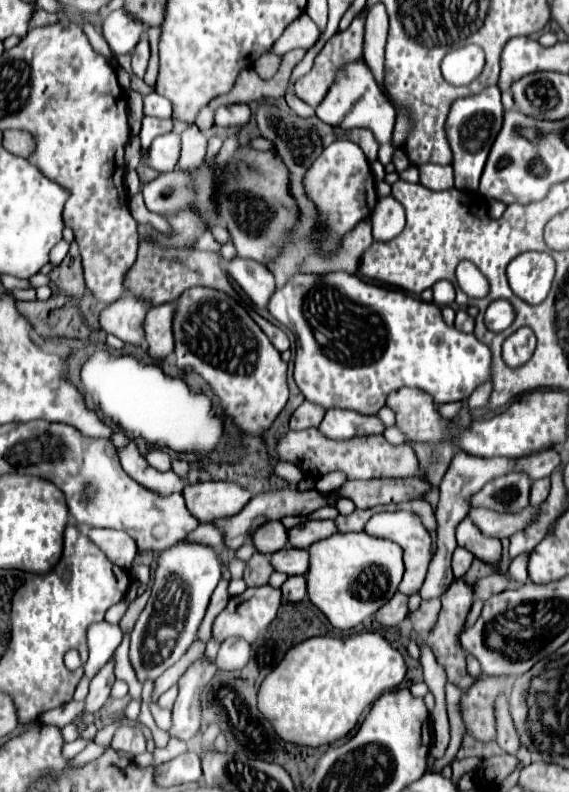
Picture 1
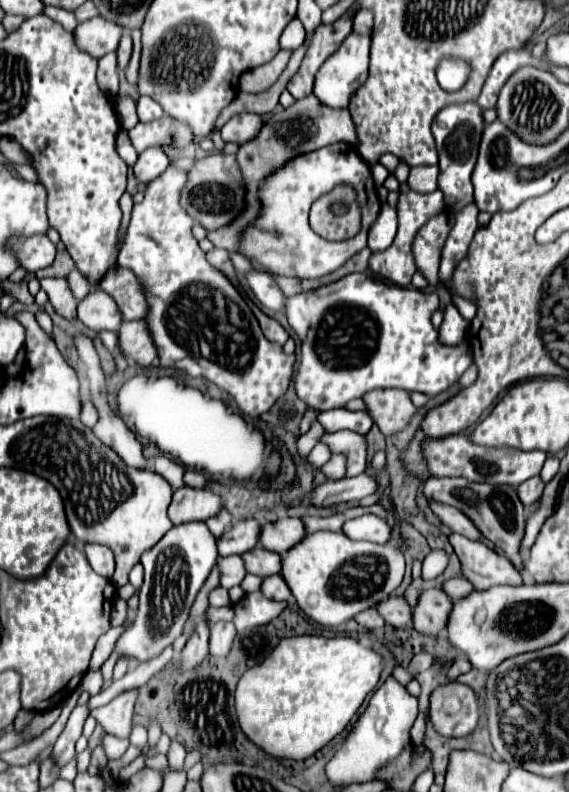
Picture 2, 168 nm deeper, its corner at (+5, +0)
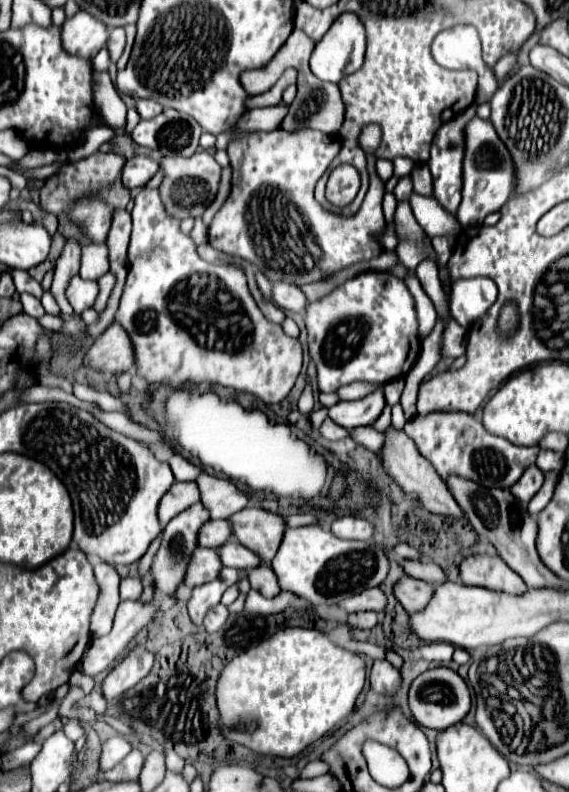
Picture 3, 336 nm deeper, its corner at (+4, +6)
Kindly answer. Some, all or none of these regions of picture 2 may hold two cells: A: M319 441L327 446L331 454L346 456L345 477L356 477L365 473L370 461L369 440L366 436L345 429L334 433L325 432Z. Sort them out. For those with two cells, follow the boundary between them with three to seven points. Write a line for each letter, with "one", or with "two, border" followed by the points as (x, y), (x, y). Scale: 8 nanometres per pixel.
A: one

